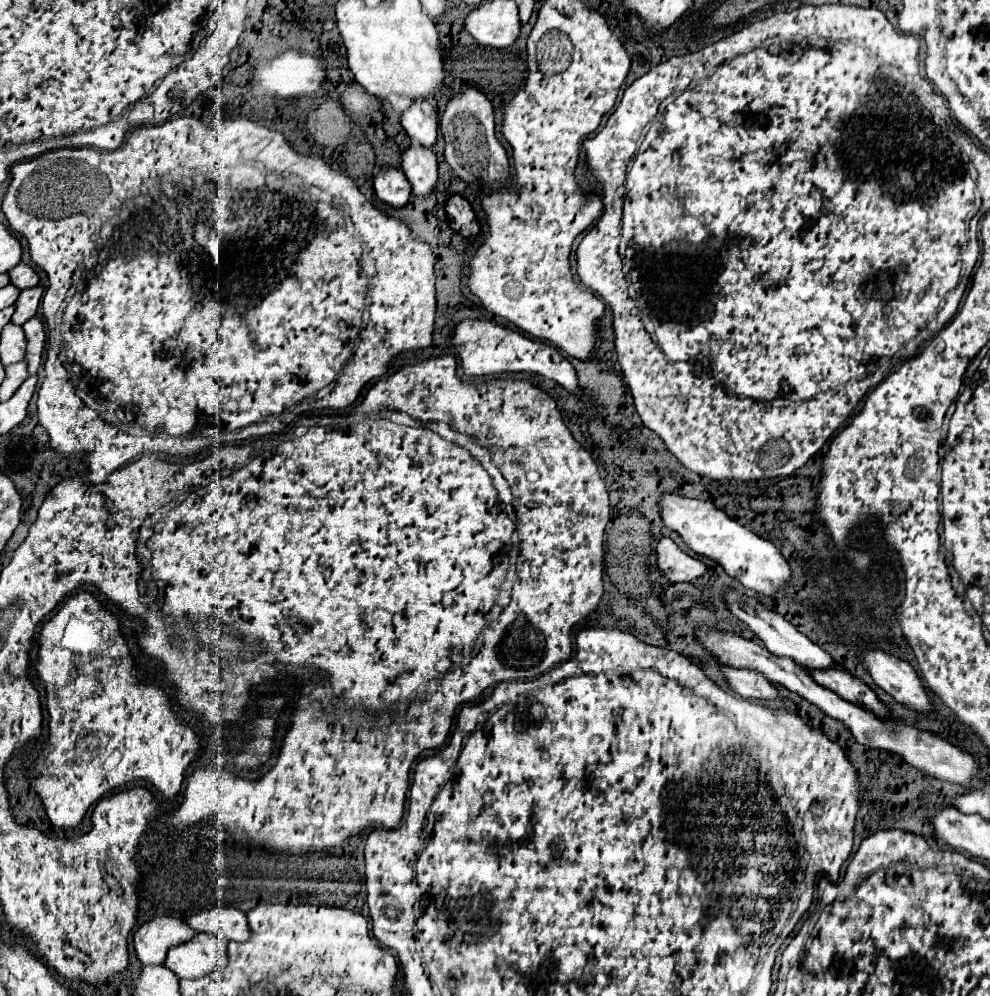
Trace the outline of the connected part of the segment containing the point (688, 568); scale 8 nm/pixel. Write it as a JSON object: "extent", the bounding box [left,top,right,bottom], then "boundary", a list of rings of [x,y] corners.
{"extent":[656,537,706,583],"boundary":[[[662,537],[656,545],[656,567],[672,583],[692,581],[706,571],[706,565],[684,553],[670,537]]]}

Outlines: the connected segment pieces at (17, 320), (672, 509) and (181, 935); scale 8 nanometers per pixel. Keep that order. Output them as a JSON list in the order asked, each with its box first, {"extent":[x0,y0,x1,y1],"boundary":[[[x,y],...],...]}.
[{"extent":[12,285,42,325],"boundary":[[[40,285],[38,287],[32,287],[32,289],[20,291],[20,297],[16,301],[16,311],[12,315],[12,323],[14,325],[22,325],[28,319],[32,319],[36,315],[40,297],[42,297],[42,287]]]},{"extent":[658,493,790,595],"boundary":[[[662,493],[658,509],[662,523],[668,529],[676,531],[690,551],[722,565],[724,571],[736,581],[740,581],[746,589],[764,595],[774,595],[778,593],[778,589],[786,587],[790,579],[790,567],[786,559],[780,555],[780,551],[770,541],[758,537],[750,529],[730,519],[722,509],[714,507],[708,501],[688,499],[678,493]]]},{"extent":[132,917,196,965],"boundary":[[[156,917],[142,927],[132,937],[136,957],[142,965],[162,965],[170,947],[192,939],[196,933],[180,919]]]}]

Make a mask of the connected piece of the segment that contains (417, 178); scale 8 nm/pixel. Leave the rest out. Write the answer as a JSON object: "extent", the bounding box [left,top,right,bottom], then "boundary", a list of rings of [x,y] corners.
{"extent":[402,143,438,197],"boundary":[[[420,143],[408,145],[402,149],[402,171],[412,185],[412,195],[424,197],[432,193],[438,179],[436,153]]]}

